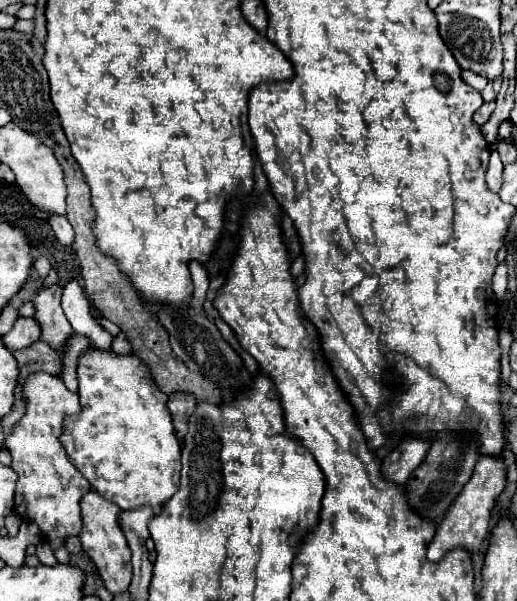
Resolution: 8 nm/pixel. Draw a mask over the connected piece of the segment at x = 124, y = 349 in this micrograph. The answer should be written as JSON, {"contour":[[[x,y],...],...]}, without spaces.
{"contour":[[[121,331],[115,339],[113,339],[113,351],[119,355],[127,355],[131,353],[131,343],[127,341],[127,335]]]}

